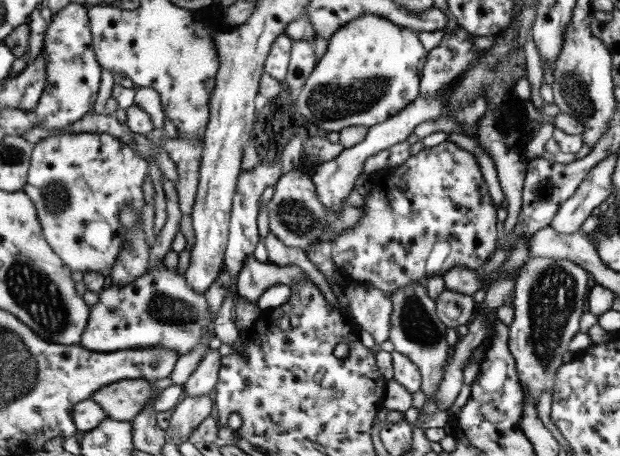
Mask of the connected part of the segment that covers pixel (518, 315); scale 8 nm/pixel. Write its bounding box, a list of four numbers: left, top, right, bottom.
[507,256,587,407]

